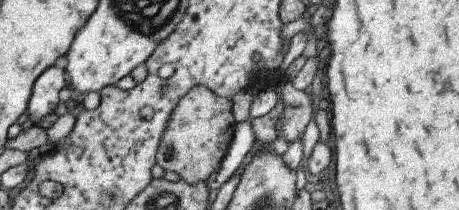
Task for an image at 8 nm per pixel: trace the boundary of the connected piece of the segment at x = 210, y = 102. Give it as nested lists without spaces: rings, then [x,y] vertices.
[[[201,84],[191,88],[171,112],[158,145],[156,163],[164,171],[179,173],[181,180],[189,185],[205,182],[230,148],[236,124],[231,105],[230,99],[217,95]]]

